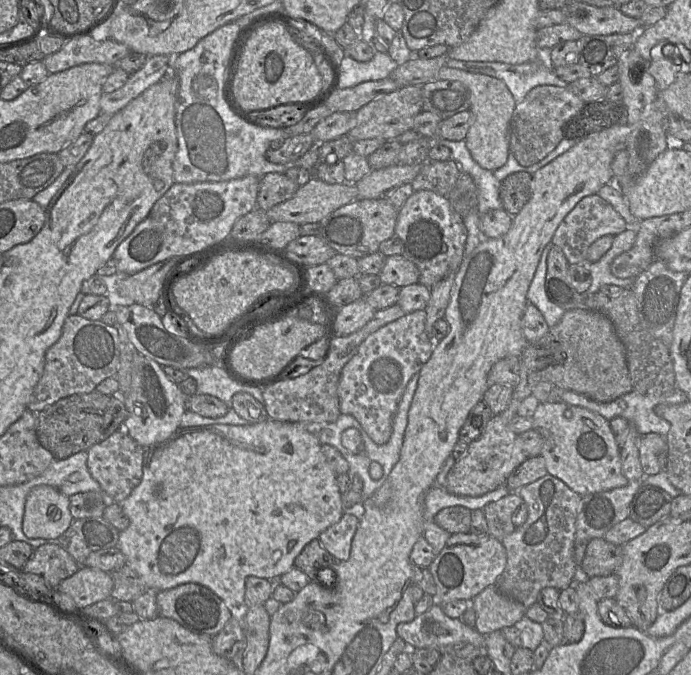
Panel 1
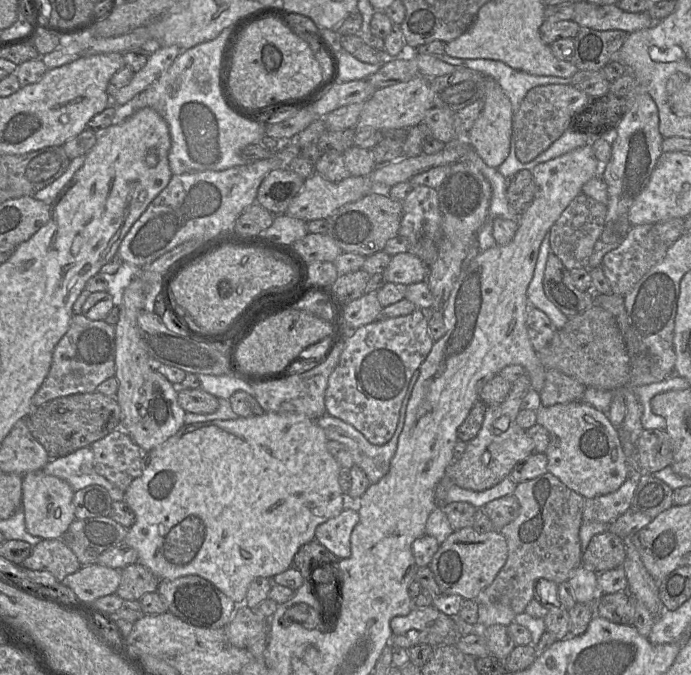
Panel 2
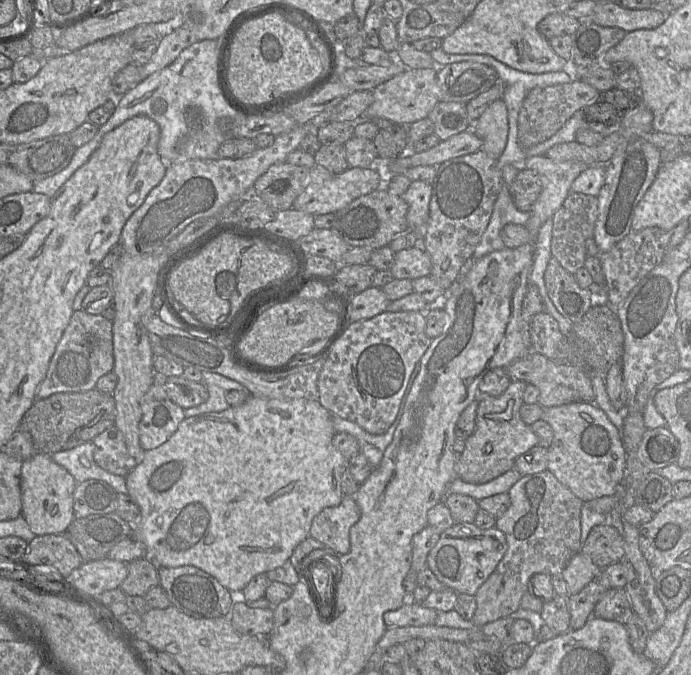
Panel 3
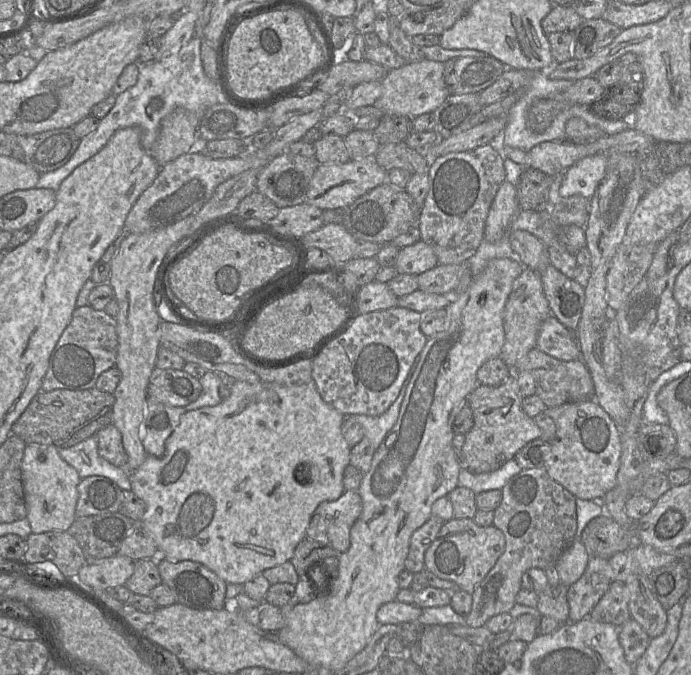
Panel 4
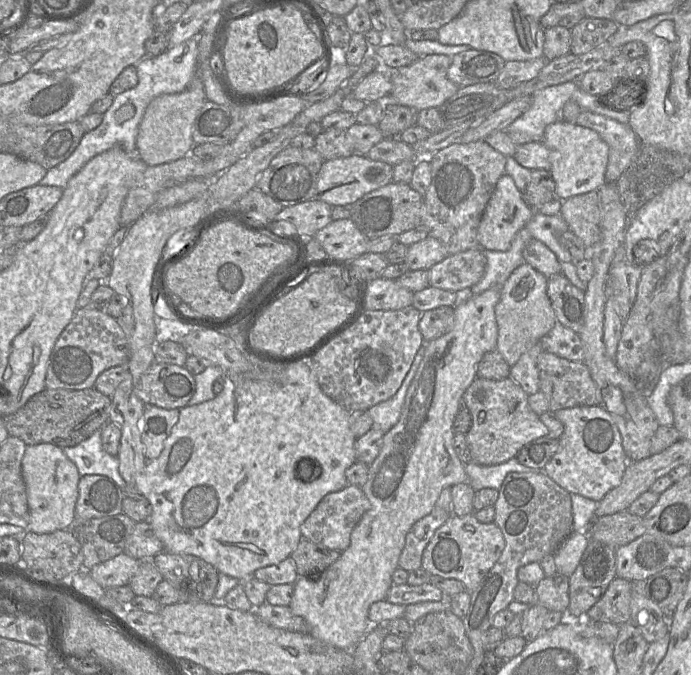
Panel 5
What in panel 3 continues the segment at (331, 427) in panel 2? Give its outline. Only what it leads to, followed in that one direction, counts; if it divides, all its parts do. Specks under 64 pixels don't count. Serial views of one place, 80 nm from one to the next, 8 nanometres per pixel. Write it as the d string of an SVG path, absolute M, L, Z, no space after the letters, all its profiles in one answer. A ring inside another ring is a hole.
M420 362L416 364L411 374L395 421L384 434L371 434L350 420L341 418L337 415L332 415L332 423L335 433L345 432L354 436L358 441L360 452L366 457L372 469L376 469L379 466L386 448L393 440L394 432L404 413L407 396L412 388L415 378L419 374L419 371Z

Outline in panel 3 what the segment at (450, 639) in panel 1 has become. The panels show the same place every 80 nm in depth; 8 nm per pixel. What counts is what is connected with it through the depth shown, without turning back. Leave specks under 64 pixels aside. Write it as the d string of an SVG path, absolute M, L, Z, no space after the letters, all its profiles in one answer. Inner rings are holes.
M408 600L399 609L385 612L383 620L387 627L427 626L435 624L437 613Z

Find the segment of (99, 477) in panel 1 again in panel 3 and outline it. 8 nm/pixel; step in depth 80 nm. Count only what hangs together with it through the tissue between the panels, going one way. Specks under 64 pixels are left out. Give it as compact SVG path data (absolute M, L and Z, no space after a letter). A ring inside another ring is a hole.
M116 426L106 429L92 441L95 445L95 462L109 473L127 477L138 465L137 459L128 451L123 434Z

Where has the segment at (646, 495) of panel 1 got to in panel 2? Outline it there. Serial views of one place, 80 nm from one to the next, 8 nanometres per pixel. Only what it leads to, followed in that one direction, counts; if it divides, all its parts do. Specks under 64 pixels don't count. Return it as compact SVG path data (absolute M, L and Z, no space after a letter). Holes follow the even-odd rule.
M643 473L634 492L630 509L652 519L673 506L673 489L651 473Z

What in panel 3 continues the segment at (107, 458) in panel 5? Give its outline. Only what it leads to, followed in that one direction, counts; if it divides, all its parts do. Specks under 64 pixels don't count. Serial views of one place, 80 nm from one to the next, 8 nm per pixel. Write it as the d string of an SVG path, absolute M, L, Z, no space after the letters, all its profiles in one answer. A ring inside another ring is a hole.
M93 441L85 442L70 450L56 452L52 459L64 467L76 480L77 484L87 480L101 480L109 484L118 494L128 494L126 477L109 473L94 460Z

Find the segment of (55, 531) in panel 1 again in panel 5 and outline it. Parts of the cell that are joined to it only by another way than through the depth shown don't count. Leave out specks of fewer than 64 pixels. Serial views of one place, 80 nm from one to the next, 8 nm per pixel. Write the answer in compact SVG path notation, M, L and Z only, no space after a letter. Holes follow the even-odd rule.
M51 443L27 445L22 459L22 476L26 485L30 523L26 532L51 533L71 529L76 521L80 474L64 450Z

